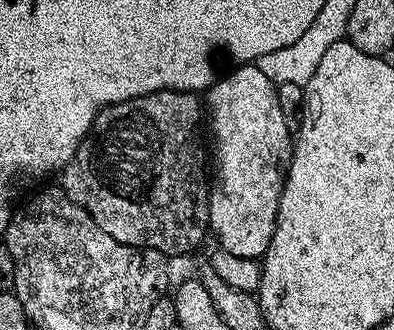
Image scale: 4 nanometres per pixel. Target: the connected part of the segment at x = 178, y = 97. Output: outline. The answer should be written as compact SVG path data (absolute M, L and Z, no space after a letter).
M159 90L146 96L116 102L101 110L92 129L62 171L62 192L78 204L106 232L127 246L156 250L159 254L188 254L209 233L208 192L210 174L204 171L204 146L200 143L202 102L186 90Z

